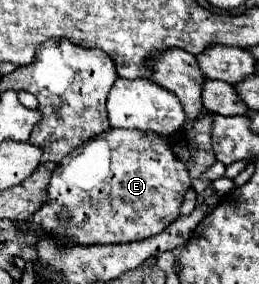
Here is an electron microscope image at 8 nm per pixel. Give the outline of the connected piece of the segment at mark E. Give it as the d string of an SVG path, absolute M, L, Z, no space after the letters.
M107 130L65 156L47 186L47 202L29 218L49 236L63 236L77 246L127 244L145 240L165 230L177 216L191 178L181 160L171 152L165 138L151 130Z

